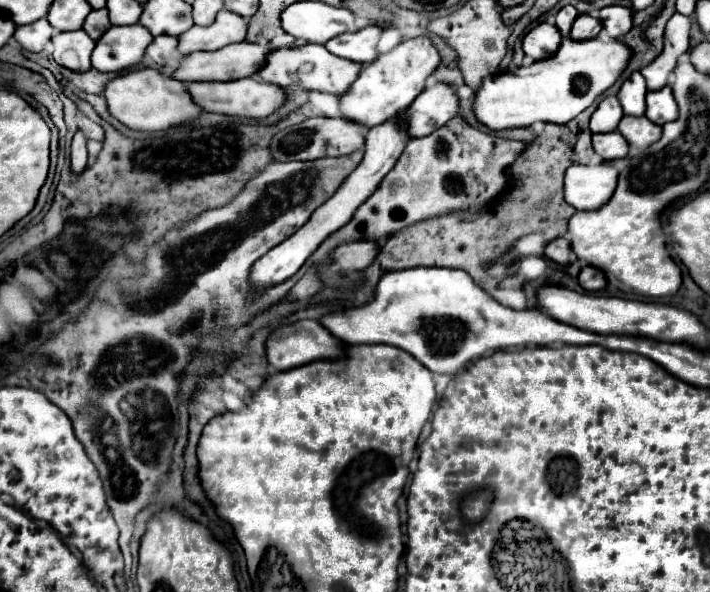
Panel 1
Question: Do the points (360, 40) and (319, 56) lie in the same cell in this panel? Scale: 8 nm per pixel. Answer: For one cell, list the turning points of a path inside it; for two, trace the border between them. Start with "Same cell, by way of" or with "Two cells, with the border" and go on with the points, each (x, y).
Two cells, with the border (325, 44), (327, 51), (330, 51), (333, 55), (364, 63), (364, 66)

